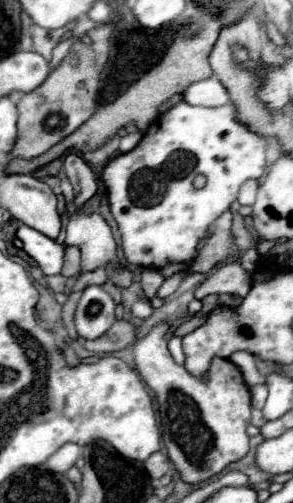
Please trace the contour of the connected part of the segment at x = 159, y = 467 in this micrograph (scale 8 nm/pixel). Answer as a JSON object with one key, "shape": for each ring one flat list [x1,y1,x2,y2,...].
{"shape":[[154,452,146,462,144,462,144,468,146,472,152,476,152,480,158,480,162,478,164,474,170,472,170,460,164,452]]}

